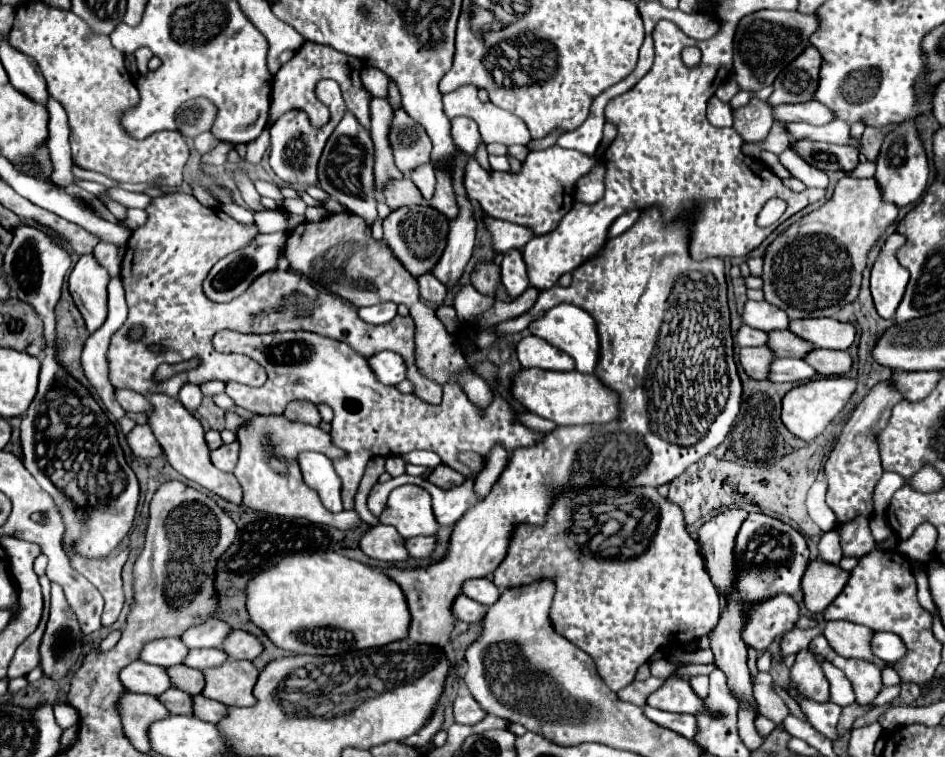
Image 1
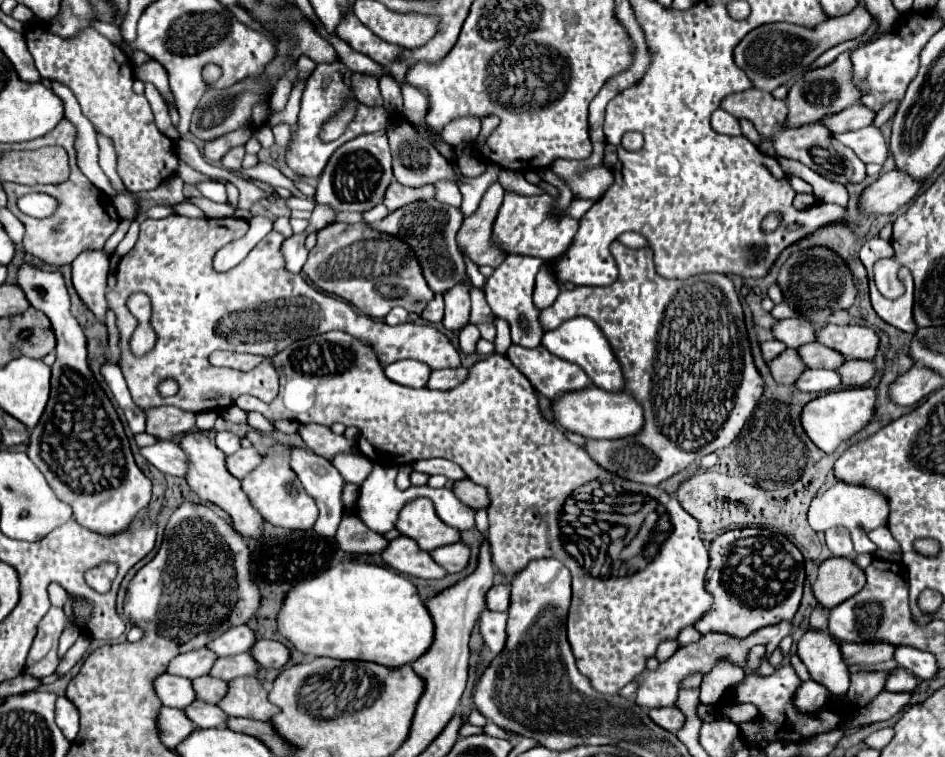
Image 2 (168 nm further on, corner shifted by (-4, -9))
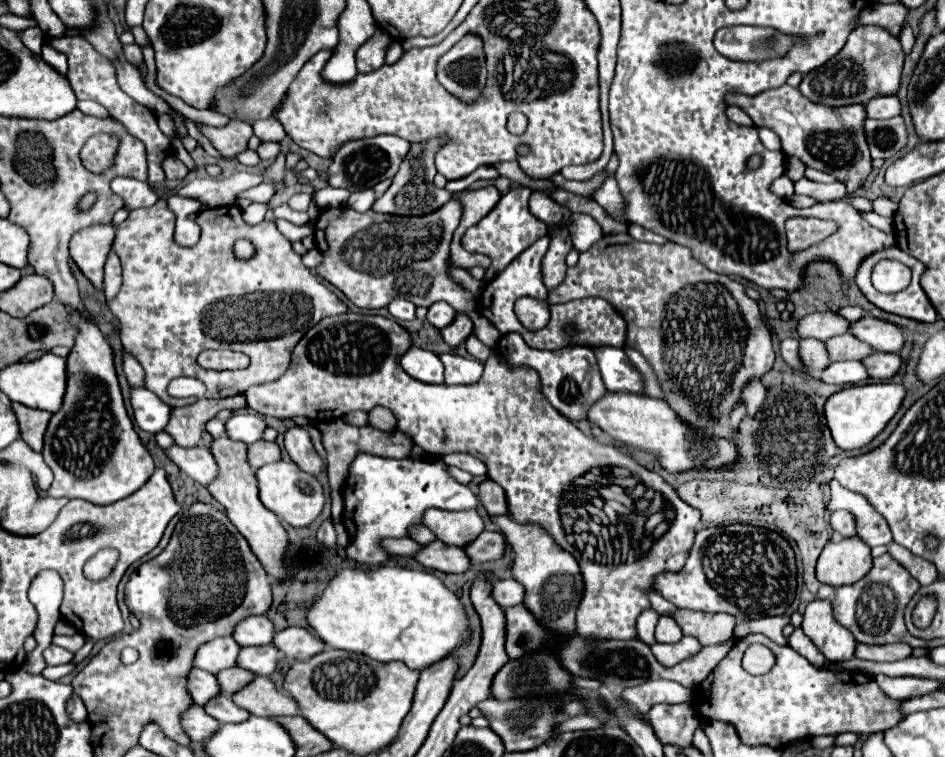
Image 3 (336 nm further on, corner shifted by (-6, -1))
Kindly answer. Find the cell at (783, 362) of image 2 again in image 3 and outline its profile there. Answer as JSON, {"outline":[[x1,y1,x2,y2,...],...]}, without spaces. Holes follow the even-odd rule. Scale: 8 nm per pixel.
{"outline":[[804,338,800,340,800,356,806,368,812,372,822,372,830,364,830,356,826,350,826,344,816,338]]}

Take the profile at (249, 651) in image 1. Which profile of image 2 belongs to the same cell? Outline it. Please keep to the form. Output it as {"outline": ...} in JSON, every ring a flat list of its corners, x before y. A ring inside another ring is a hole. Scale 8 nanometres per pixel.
{"outline":[[256,640,250,654,262,668,282,668,290,658,288,648,274,640]]}

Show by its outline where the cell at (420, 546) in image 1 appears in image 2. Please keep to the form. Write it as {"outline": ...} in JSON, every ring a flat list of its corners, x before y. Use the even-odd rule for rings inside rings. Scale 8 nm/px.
{"outline":[[458,542,458,544,448,544,442,548,436,548,434,552,430,552,430,556,436,564,442,564,442,568,446,568,446,572,460,572,468,564,470,550,466,544]]}

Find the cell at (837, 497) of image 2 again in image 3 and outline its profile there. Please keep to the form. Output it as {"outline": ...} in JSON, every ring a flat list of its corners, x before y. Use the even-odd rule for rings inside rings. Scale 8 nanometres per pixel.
{"outline":[[838,480,830,482,832,498,826,510,848,510,856,516,856,532,868,546,880,546,892,542,892,532,884,520,882,514,876,512,876,508,856,492,848,492,844,486,840,486]]}

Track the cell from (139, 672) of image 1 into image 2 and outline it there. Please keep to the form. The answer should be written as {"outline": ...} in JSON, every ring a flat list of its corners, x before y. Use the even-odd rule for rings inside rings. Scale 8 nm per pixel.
{"outline":[[170,674,156,676,154,690,158,692,158,698,162,700,162,704,170,708,186,708,196,698,188,678,170,676]]}

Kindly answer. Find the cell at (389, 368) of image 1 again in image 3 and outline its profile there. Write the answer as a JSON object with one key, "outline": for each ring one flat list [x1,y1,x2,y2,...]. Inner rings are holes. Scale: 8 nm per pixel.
{"outline":[[414,346,400,358,400,364,412,378,420,382,444,384,444,364,430,350,422,350]]}

